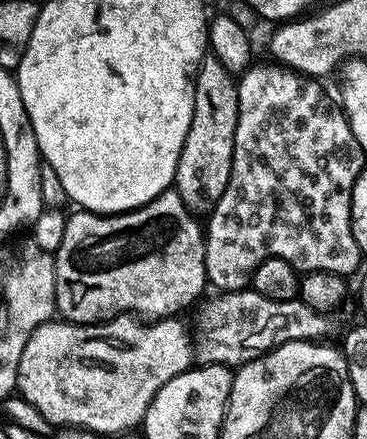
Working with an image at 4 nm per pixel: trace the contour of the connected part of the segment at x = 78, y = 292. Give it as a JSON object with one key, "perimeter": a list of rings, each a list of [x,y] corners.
{"perimeter":[[[174,188],[164,190],[145,206],[124,214],[94,214],[82,209],[77,209],[75,213],[67,215],[62,244],[58,244],[54,251],[56,314],[63,321],[99,324],[127,314],[159,320],[179,315],[179,310],[186,309],[188,305],[191,307],[201,297],[199,294],[208,282],[204,259],[205,231],[201,223],[200,226],[196,223],[199,222],[197,215],[182,204]]]}

